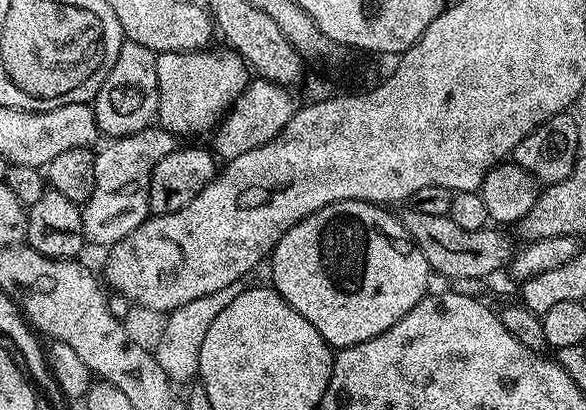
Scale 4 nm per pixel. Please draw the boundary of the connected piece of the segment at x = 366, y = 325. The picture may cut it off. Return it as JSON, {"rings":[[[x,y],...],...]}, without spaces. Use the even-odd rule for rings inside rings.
{"rings":[[[334,202],[291,226],[269,255],[270,285],[321,332],[332,348],[361,344],[381,336],[429,293],[425,256],[421,256],[405,232],[402,221],[387,210],[390,209],[373,202]]]}

